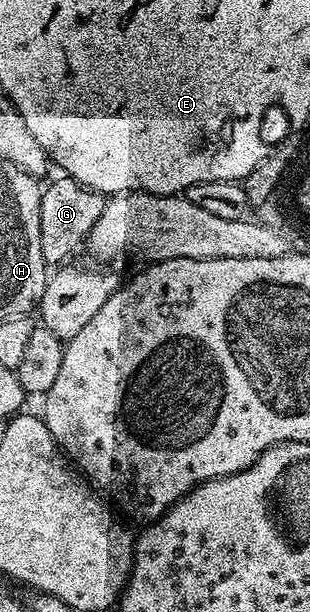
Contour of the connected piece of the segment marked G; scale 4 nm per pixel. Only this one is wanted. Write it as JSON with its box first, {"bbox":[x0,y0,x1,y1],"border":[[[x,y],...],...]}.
{"bbox":[40,175,107,266],"border":[[[59,175],[59,180],[54,180],[50,185],[42,188],[42,201],[40,202],[40,250],[44,254],[44,262],[48,266],[62,266],[73,254],[74,250],[85,243],[92,226],[96,226],[96,218],[104,210],[107,197],[100,192],[93,192],[91,188],[85,188],[80,182],[76,182],[71,176]]]}

